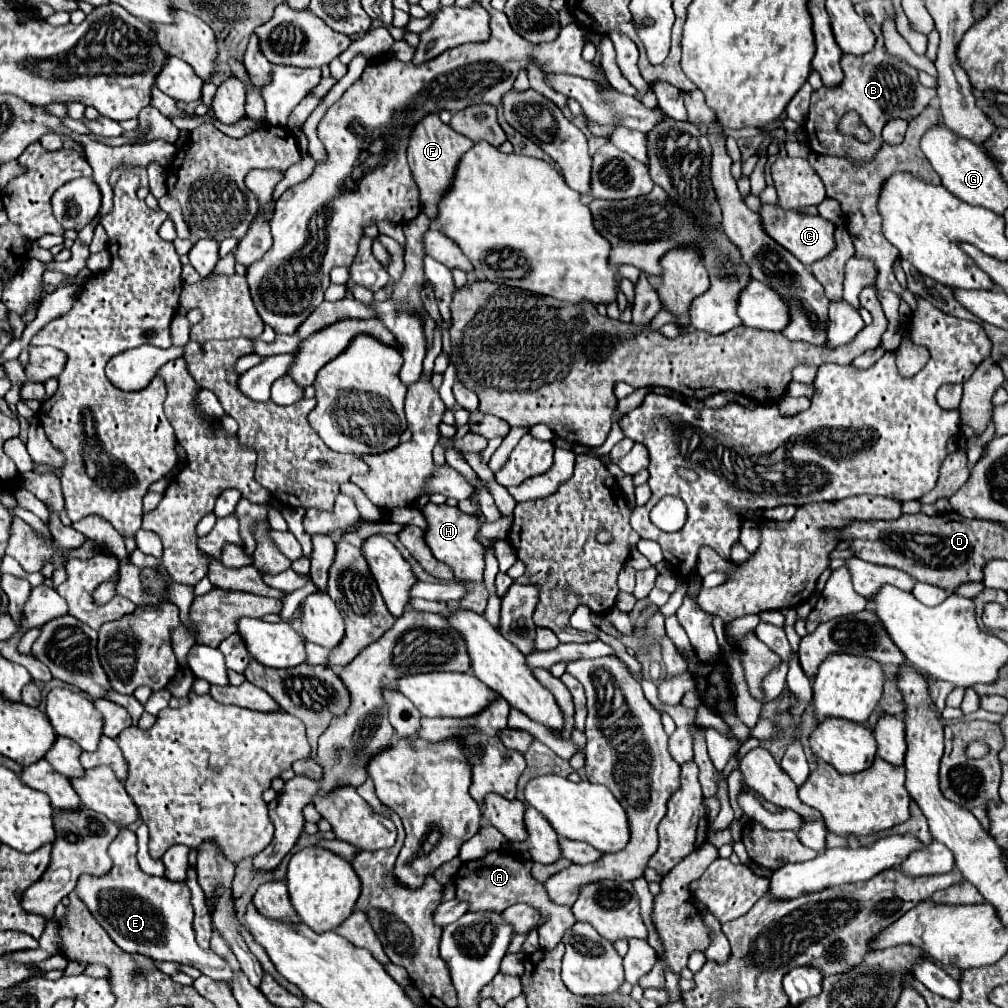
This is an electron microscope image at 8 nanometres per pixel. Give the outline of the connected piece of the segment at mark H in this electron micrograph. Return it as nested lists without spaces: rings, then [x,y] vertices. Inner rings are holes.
[[[428,502],[422,508],[422,514],[424,514],[426,522],[428,522],[428,526],[424,530],[424,540],[426,540],[428,548],[432,550],[432,554],[440,562],[444,562],[446,566],[452,568],[456,580],[482,584],[482,576],[484,576],[484,548],[476,542],[476,532],[478,532],[478,526],[480,526],[476,516],[464,514],[456,506],[448,506],[448,504],[436,506],[432,502]]]

